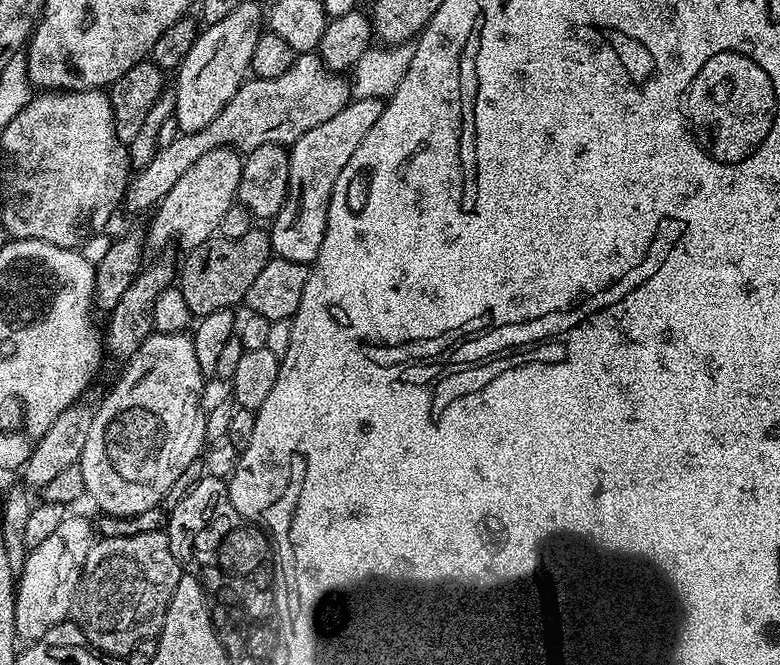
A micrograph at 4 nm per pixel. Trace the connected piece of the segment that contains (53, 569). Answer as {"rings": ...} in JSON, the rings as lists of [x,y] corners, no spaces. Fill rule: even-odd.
{"rings":[[[65,515],[64,521],[54,529],[54,534],[42,542],[42,546],[31,549],[25,558],[24,569],[16,582],[16,605],[14,622],[16,635],[21,641],[40,640],[46,630],[65,623],[72,611],[74,590],[86,566],[86,554],[90,554],[98,539],[93,521],[84,516]]]}

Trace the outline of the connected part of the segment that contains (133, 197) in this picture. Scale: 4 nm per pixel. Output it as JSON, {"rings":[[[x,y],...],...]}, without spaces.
{"rings":[[[301,52],[296,61],[278,78],[248,78],[208,126],[194,133],[183,133],[170,146],[157,148],[154,158],[131,177],[126,193],[126,208],[132,212],[155,209],[160,199],[170,194],[170,186],[206,154],[215,148],[235,148],[247,154],[263,144],[290,146],[306,130],[322,126],[348,104],[350,84],[339,72],[331,72],[316,52]]]}

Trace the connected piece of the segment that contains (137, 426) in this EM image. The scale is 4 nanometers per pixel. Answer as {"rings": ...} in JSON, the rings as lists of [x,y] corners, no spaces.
{"rings":[[[156,332],[147,336],[142,346],[123,365],[124,373],[116,385],[104,396],[104,401],[92,413],[90,435],[80,455],[82,482],[87,499],[93,500],[105,516],[134,516],[159,505],[182,475],[200,455],[200,447],[206,444],[204,422],[205,373],[194,358],[194,342],[184,332]]]}

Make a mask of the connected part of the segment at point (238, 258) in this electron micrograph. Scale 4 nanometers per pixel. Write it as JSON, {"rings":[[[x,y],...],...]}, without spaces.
{"rings":[[[254,226],[242,238],[226,238],[216,234],[211,240],[202,242],[197,248],[191,249],[184,260],[184,265],[178,268],[178,286],[182,290],[182,298],[186,298],[186,306],[190,306],[193,317],[199,318],[206,314],[214,314],[214,310],[223,308],[235,309],[236,303],[239,305],[244,299],[246,290],[250,290],[254,278],[262,274],[262,266],[266,266],[268,261],[273,259],[272,238],[263,227]]]}

